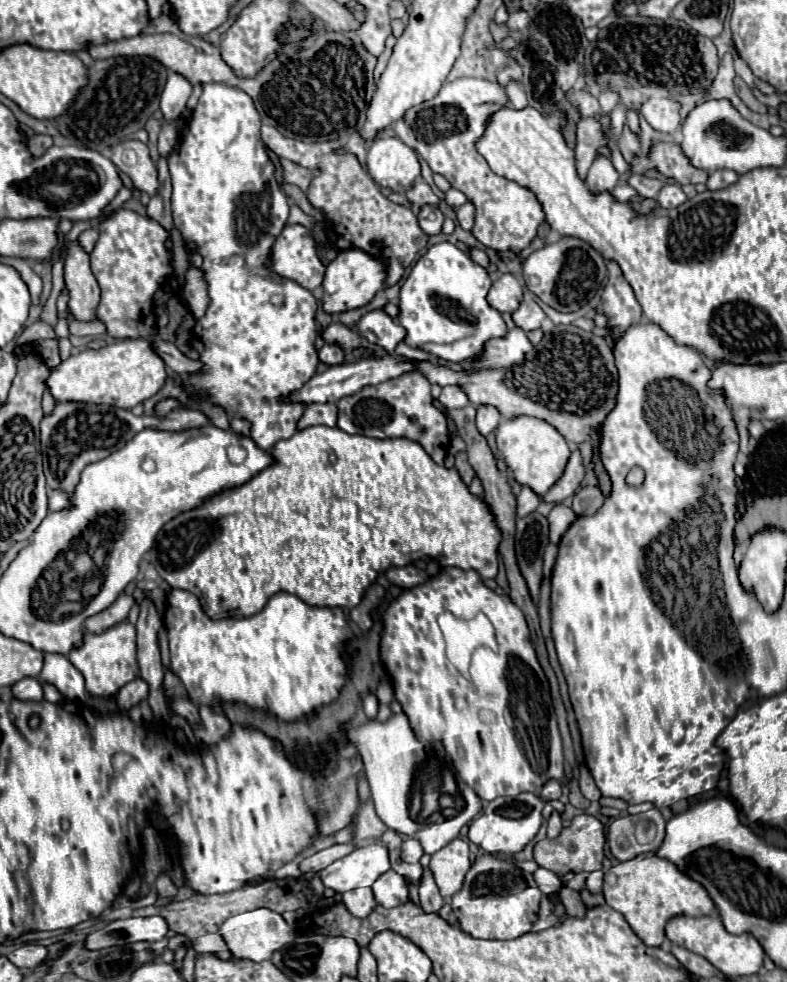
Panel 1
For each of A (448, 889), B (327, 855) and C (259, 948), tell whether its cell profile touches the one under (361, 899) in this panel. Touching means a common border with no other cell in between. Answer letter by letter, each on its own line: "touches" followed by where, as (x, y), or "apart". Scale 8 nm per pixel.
A: apart
B: apart
C: apart

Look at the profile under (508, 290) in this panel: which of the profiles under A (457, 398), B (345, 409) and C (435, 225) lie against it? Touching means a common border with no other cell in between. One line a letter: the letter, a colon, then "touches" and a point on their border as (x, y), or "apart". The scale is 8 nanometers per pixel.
A: apart
B: apart
C: apart

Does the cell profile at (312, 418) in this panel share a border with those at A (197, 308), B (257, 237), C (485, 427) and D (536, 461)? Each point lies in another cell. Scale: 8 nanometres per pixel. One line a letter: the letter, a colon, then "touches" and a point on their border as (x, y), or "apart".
A: apart
B: touches (301, 417)
C: apart
D: apart

